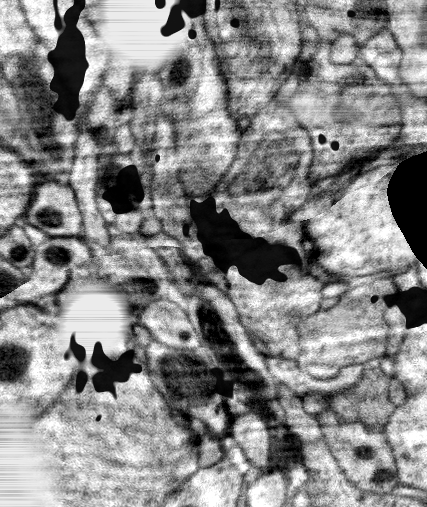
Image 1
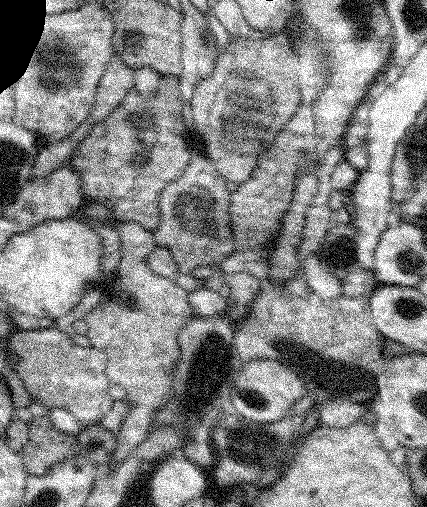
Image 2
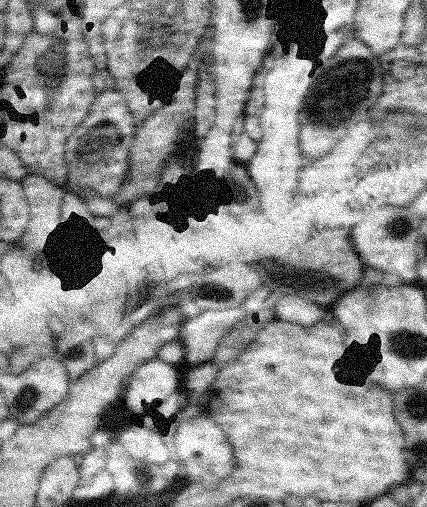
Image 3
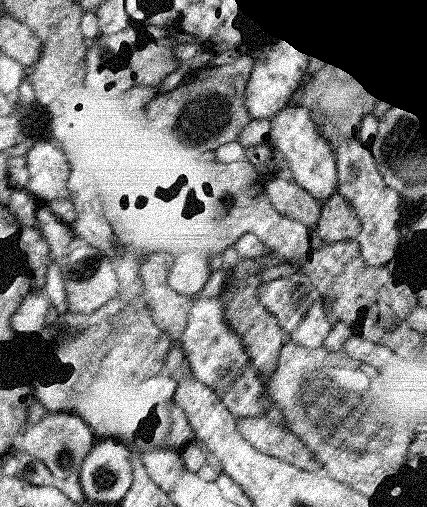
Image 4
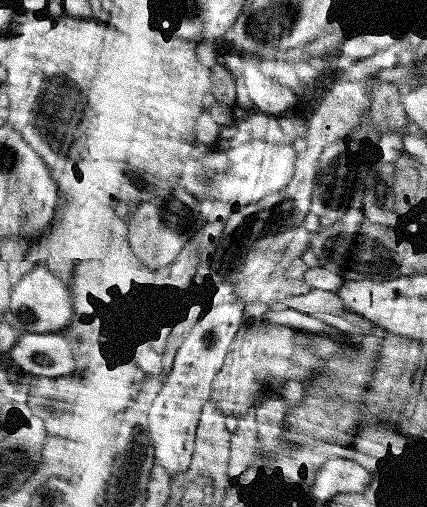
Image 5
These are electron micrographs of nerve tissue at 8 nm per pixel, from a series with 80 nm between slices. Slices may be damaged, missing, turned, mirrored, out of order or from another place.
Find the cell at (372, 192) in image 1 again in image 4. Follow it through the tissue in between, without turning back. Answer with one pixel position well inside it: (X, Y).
(314, 168)

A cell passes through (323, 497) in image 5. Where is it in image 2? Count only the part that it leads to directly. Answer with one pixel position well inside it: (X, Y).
(56, 196)

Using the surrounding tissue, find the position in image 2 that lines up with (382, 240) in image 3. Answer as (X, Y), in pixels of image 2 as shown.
(396, 313)

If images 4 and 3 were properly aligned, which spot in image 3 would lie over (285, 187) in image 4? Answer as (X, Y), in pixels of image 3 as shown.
(0, 227)

